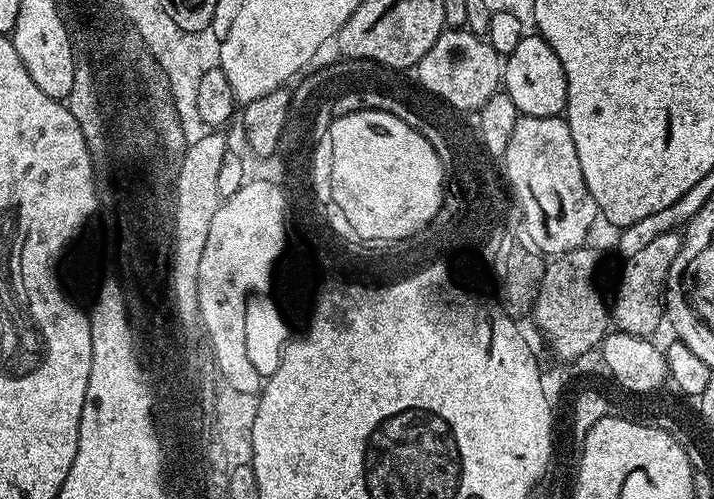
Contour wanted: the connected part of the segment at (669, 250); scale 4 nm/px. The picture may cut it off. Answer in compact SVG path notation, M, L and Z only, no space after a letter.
M679 231L663 232L658 234L658 238L654 238L654 242L642 246L642 250L638 250L638 254L634 254L634 258L623 265L624 277L616 288L616 301L610 304L610 320L619 331L645 338L653 335L651 332L659 326L664 312L666 316L664 296L666 297L666 285L670 279L668 271L680 260L681 243Z

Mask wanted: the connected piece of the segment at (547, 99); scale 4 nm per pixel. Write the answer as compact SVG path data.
M525 34L522 42L518 42L503 61L502 88L510 98L514 98L514 106L522 116L558 116L568 107L562 62L558 62L558 54L554 54L554 50L550 50L548 43L538 34Z

